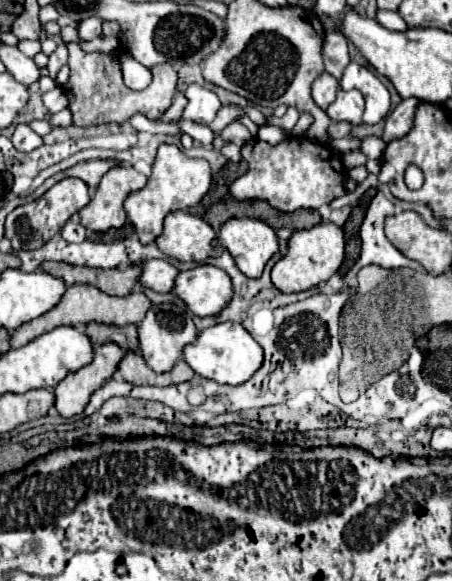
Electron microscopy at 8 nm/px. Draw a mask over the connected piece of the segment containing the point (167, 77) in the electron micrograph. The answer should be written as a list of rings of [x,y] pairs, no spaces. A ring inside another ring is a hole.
[[[68,42],[68,66],[70,66],[70,80],[68,90],[64,90],[68,98],[68,108],[72,110],[74,124],[76,126],[96,126],[96,124],[108,124],[108,122],[126,122],[134,114],[144,114],[148,118],[160,118],[172,104],[176,94],[176,82],[178,72],[170,64],[156,64],[150,68],[152,82],[142,92],[130,90],[122,82],[122,68],[120,60],[112,54],[102,52],[84,52],[80,48],[80,42]]]

